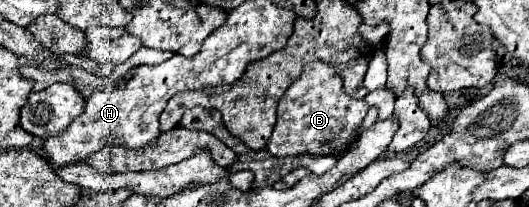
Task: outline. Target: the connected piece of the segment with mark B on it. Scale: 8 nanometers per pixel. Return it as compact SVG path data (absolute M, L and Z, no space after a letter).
M310 62L278 102L278 120L266 148L272 156L294 156L300 152L342 156L356 138L356 128L366 112L364 100L354 100L342 90L342 80L332 66Z

